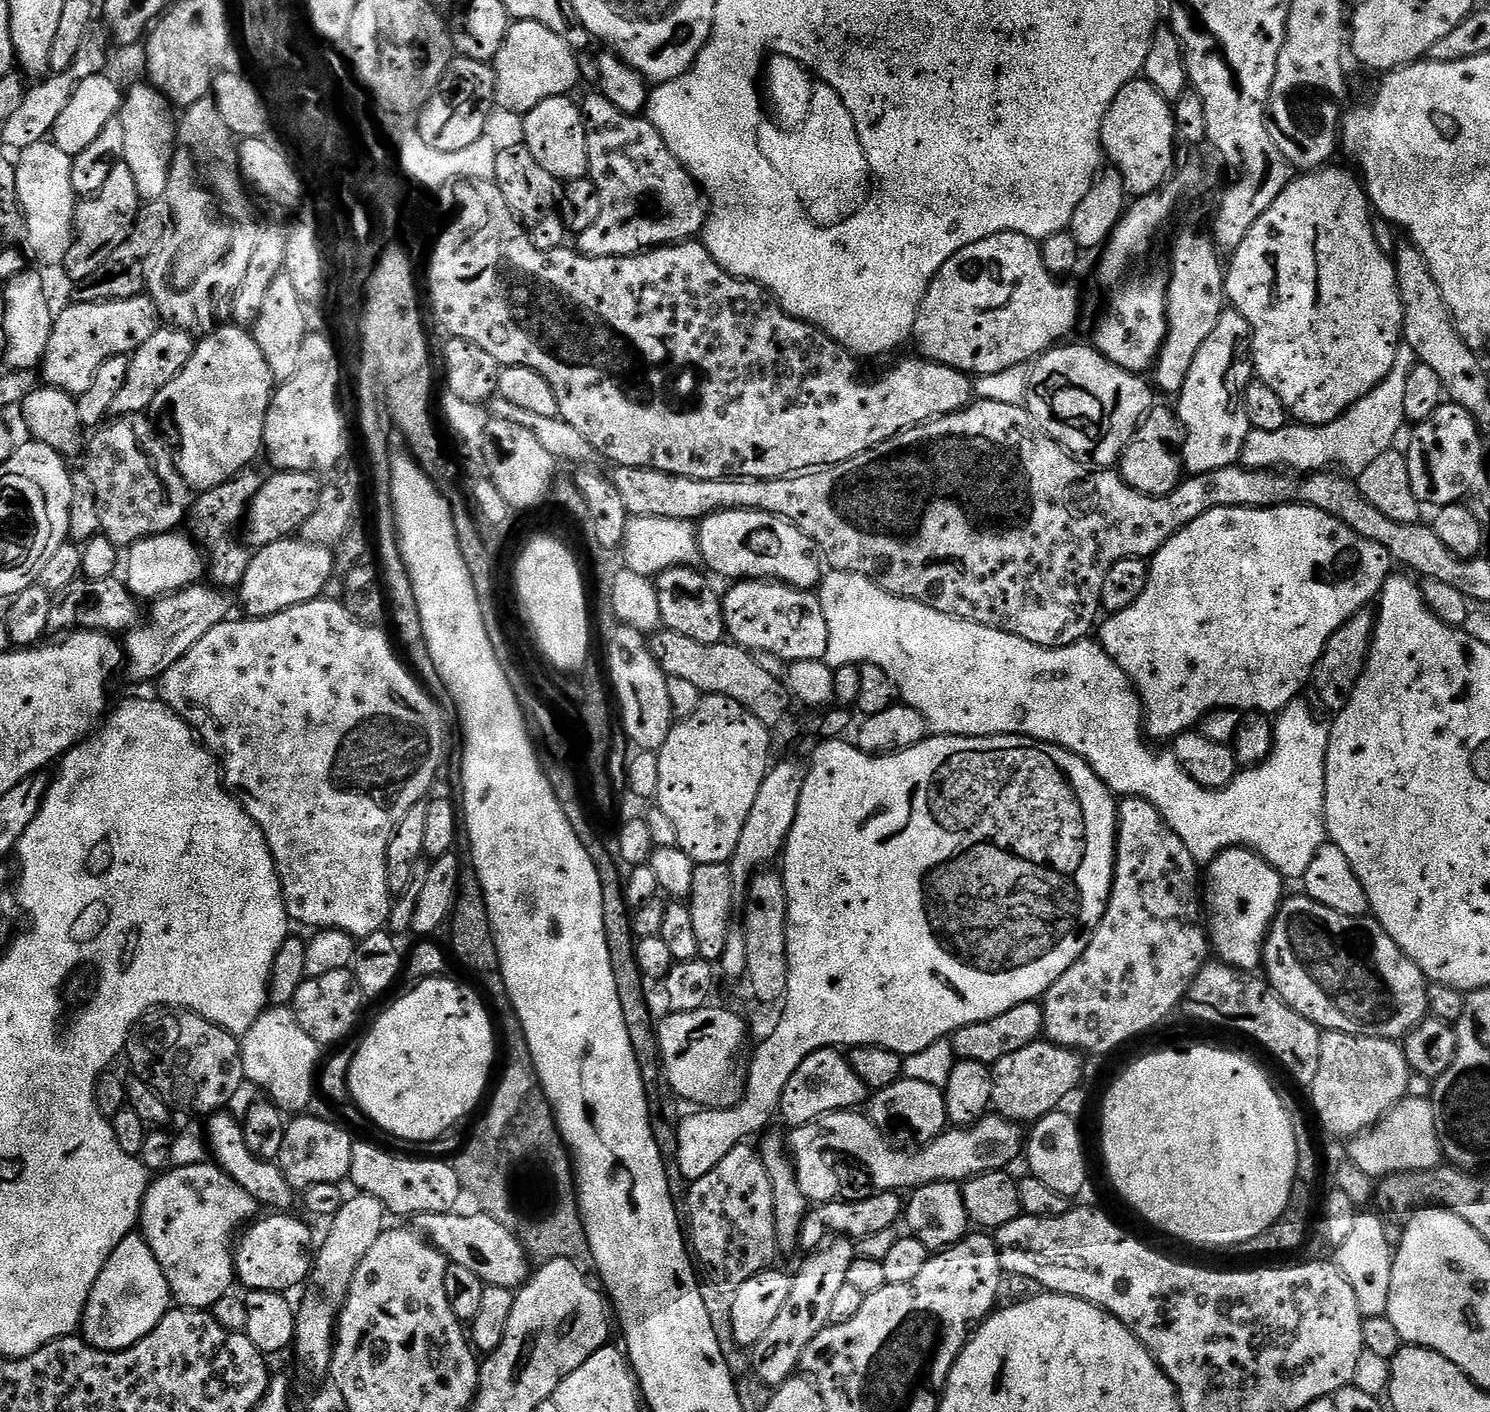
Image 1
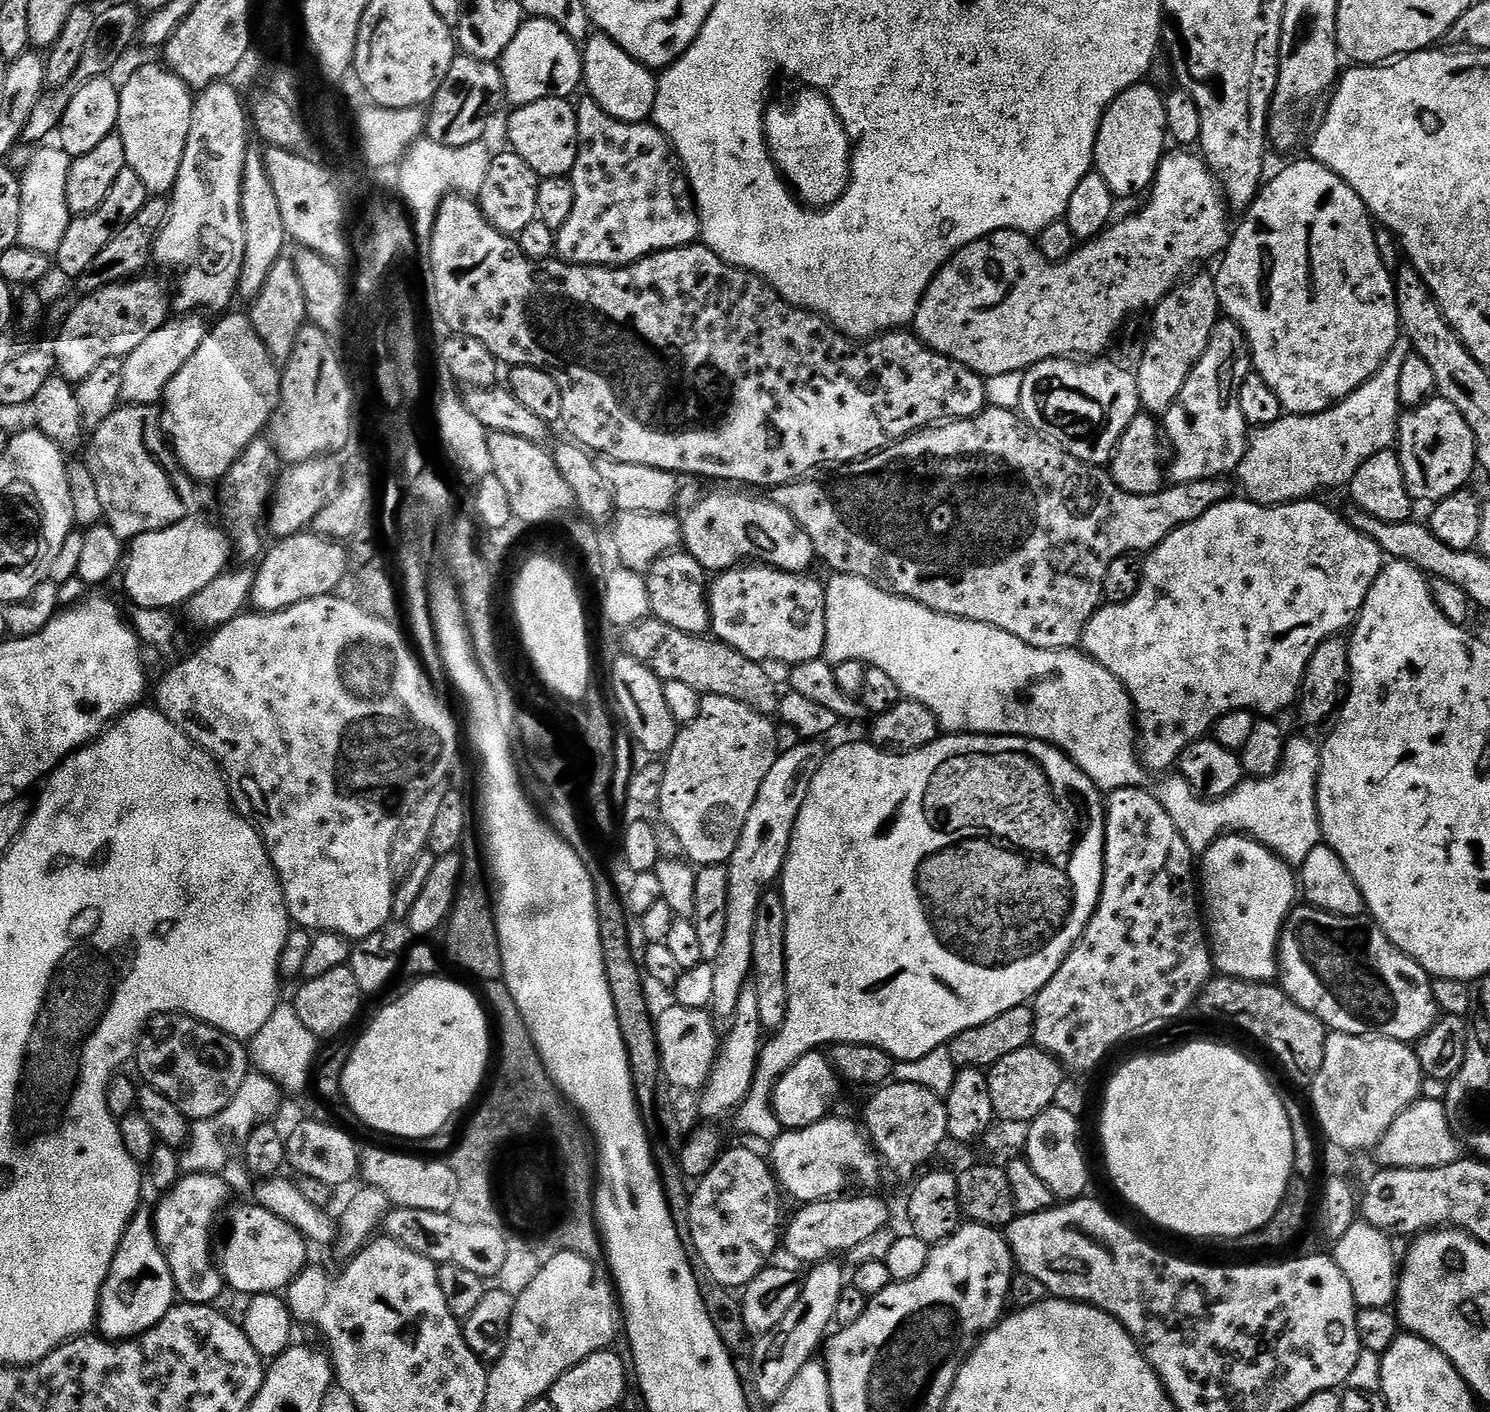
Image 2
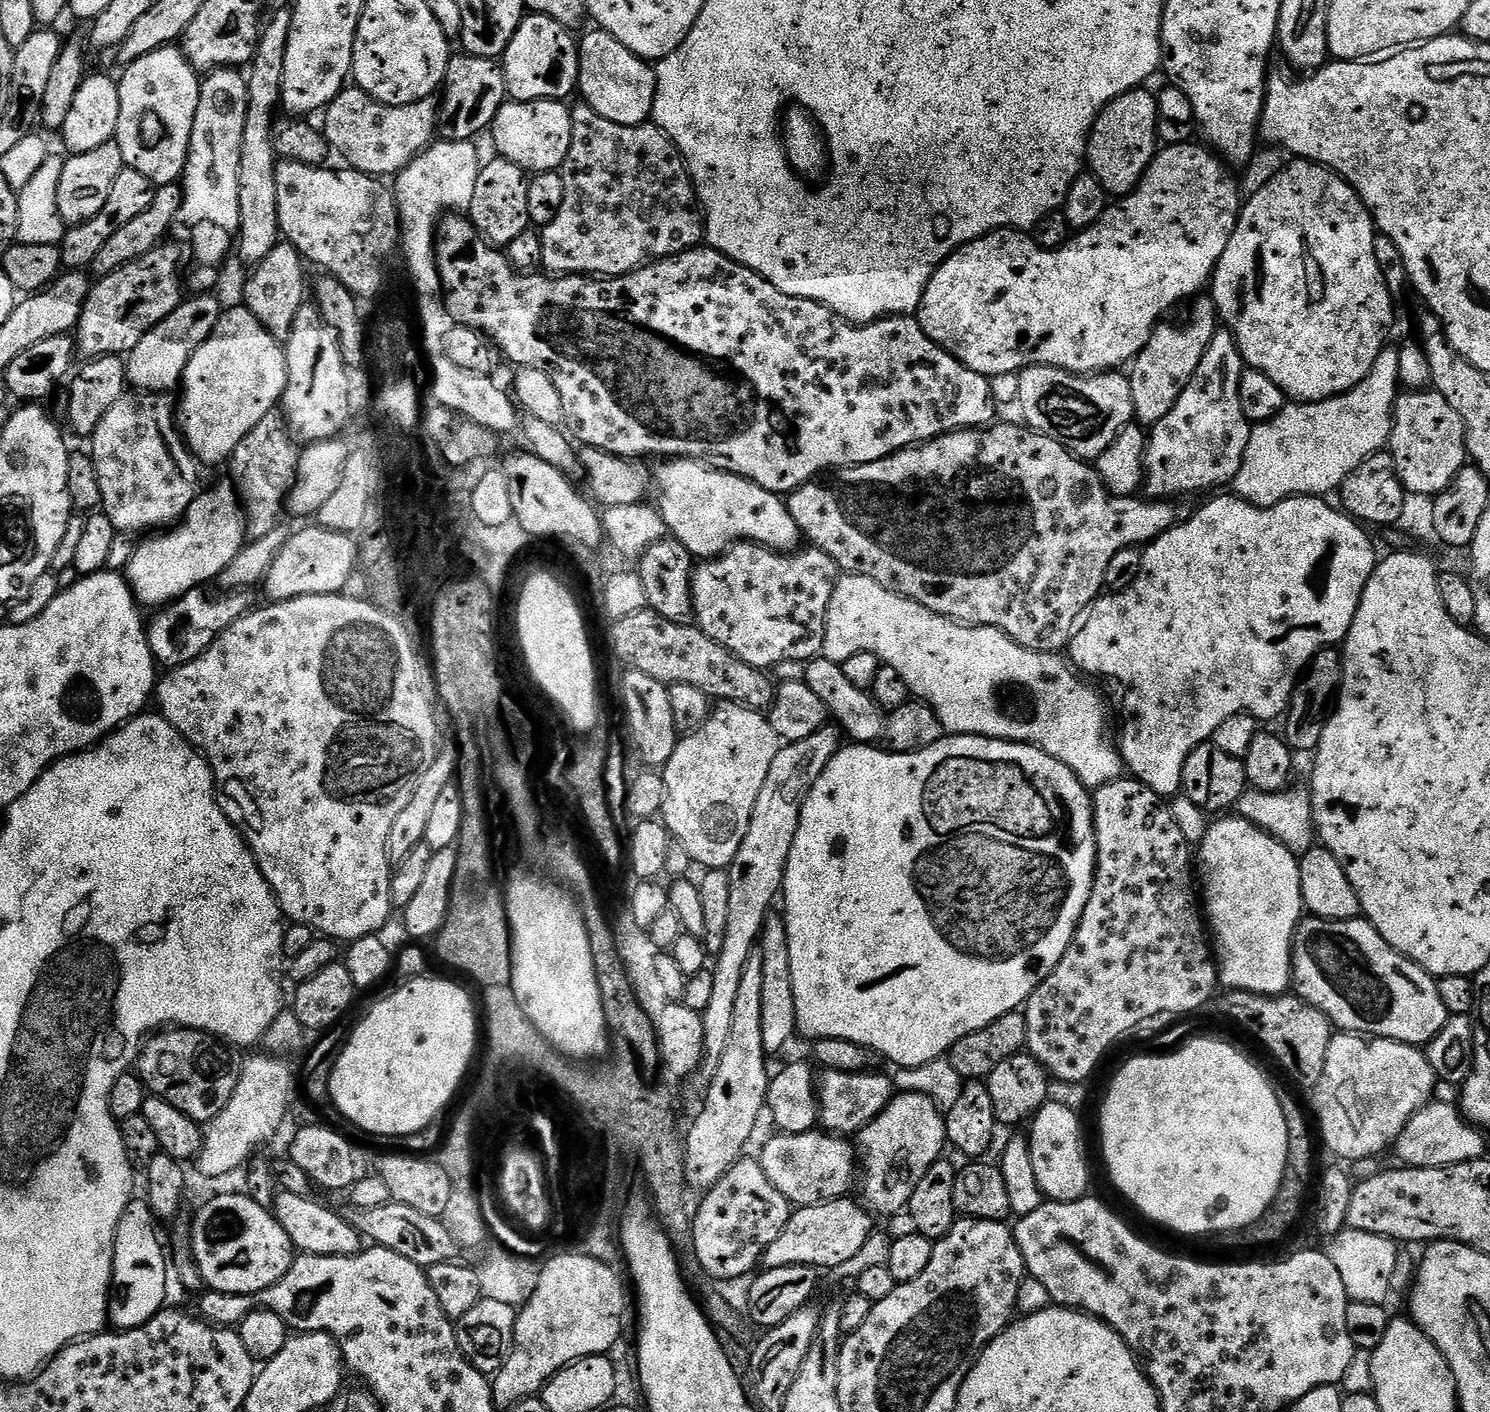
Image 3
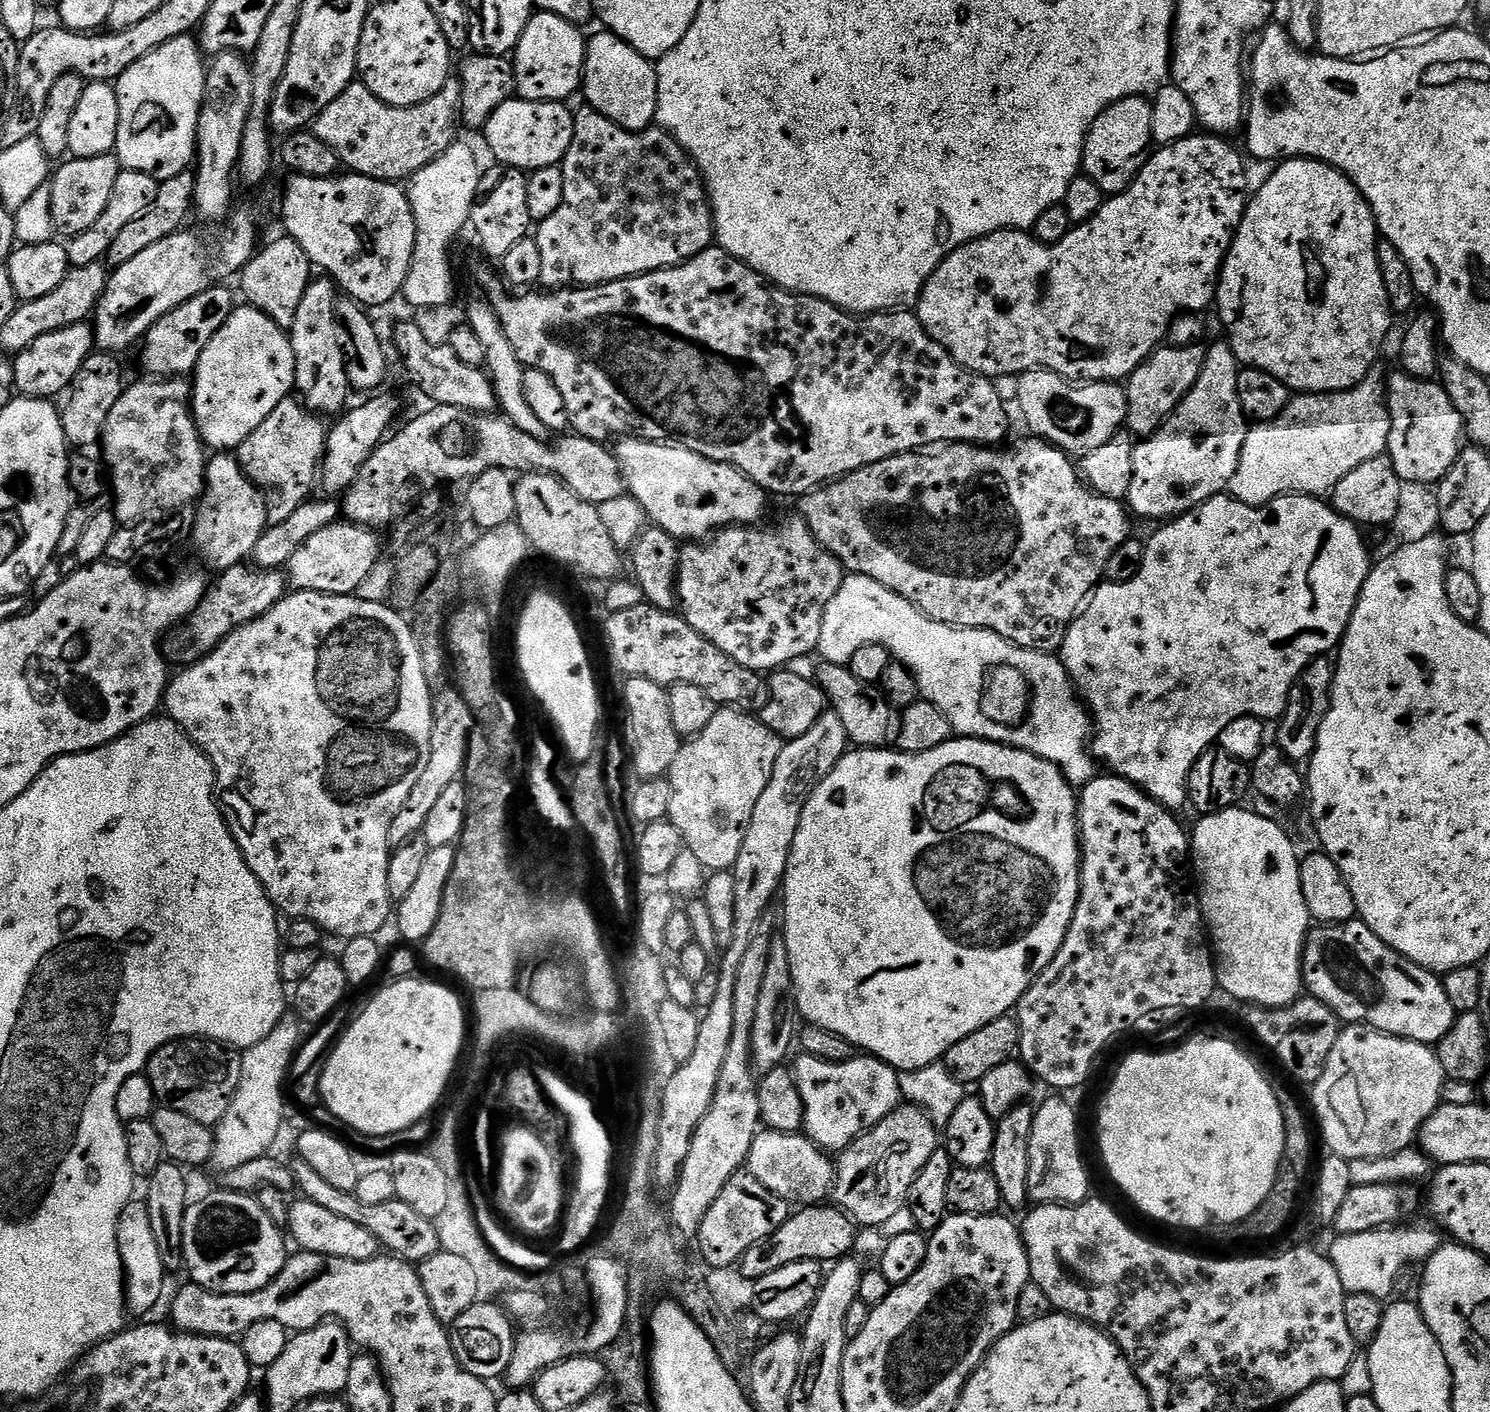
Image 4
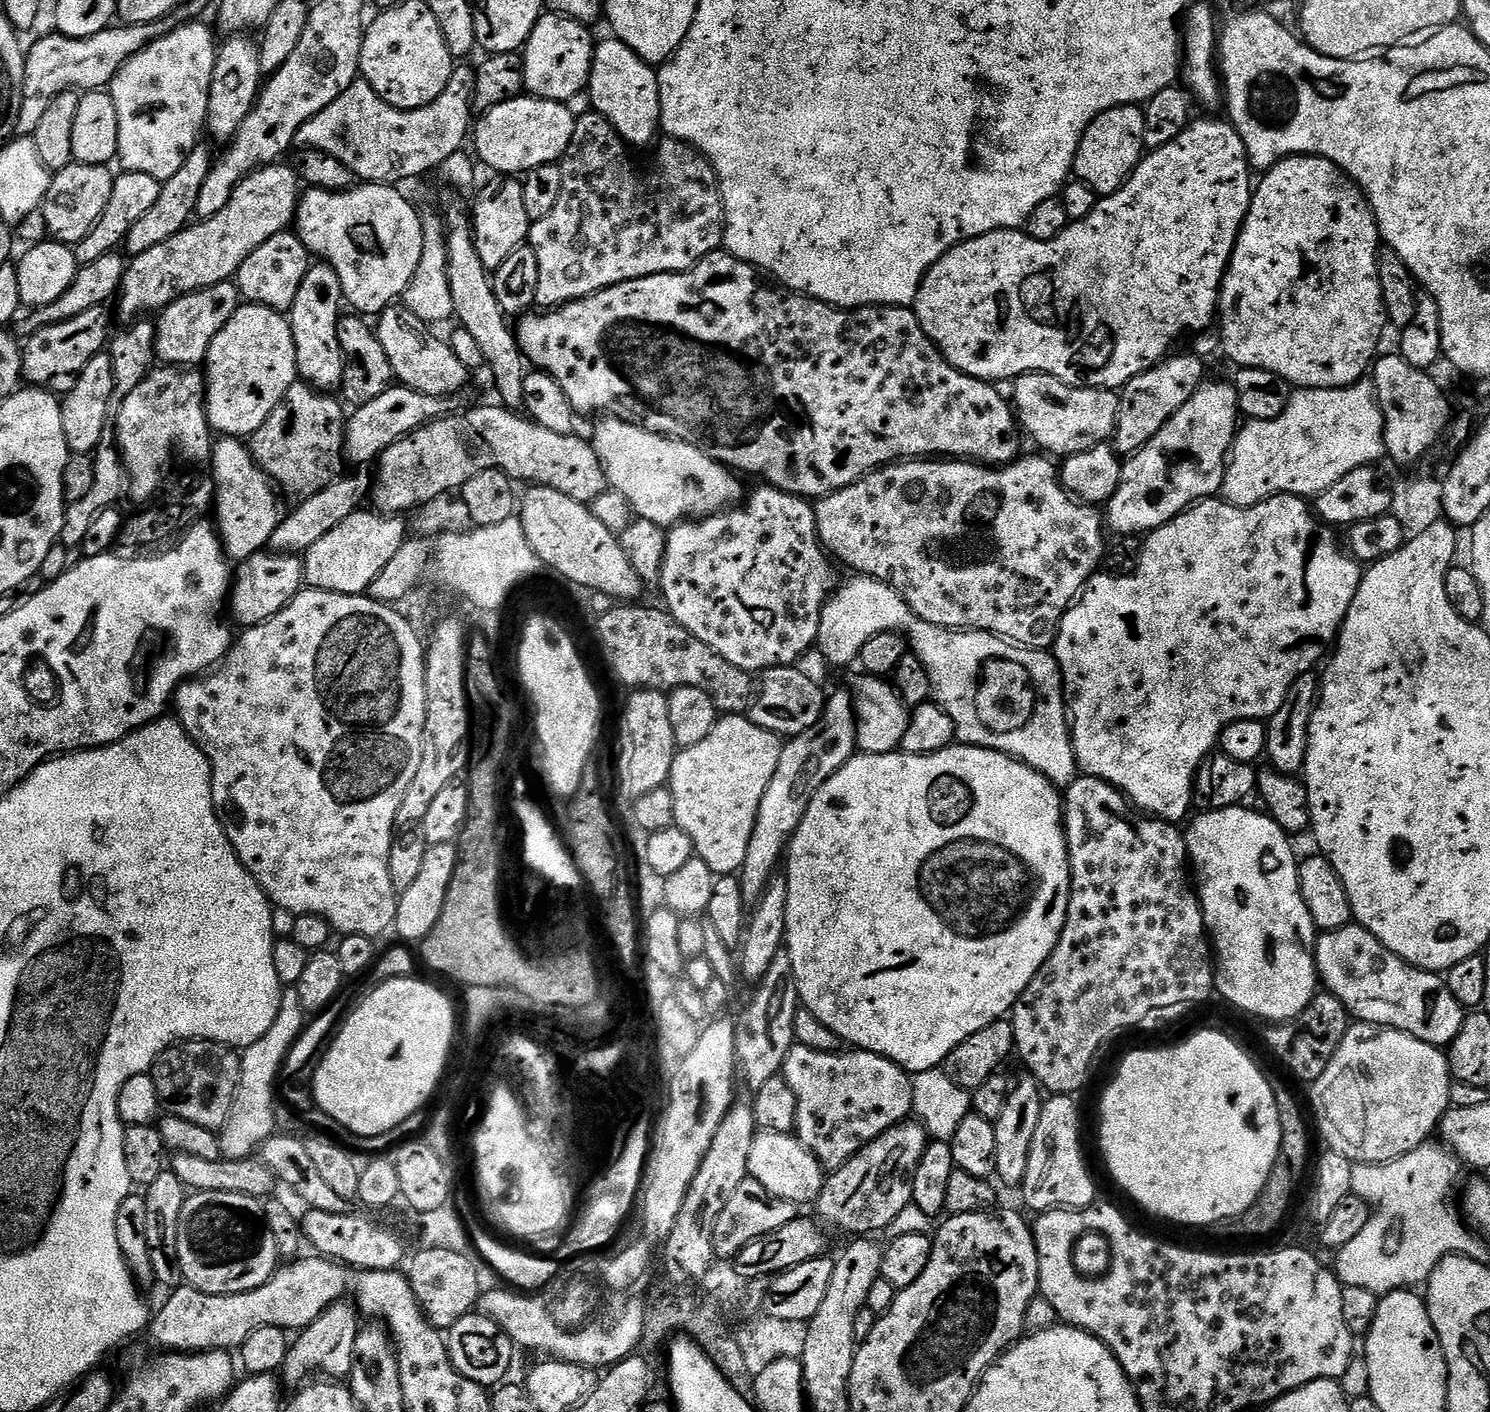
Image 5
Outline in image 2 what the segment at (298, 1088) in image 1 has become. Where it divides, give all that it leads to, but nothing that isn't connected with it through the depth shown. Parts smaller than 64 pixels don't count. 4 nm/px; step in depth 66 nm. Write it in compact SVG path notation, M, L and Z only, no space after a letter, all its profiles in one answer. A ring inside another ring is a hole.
M281 1002L276 1005L274 1014L270 1014L266 1026L250 1041L250 1060L255 1071L268 1076L285 1093L300 1092L309 1087L310 1077L318 1059L318 1041L310 1030L306 1030L302 1018L298 1018L291 1003ZM317 1047L317 1048L316 1048Z

